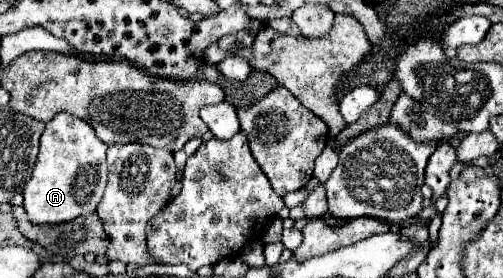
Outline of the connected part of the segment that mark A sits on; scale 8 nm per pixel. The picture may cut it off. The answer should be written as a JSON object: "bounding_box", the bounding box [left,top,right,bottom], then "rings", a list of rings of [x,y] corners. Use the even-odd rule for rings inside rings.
{"bounding_box":[24,112,106,224],"rings":[[[68,112],[56,114],[50,122],[46,122],[46,128],[40,138],[40,152],[36,166],[32,170],[32,178],[26,182],[24,188],[24,208],[28,214],[28,220],[34,224],[62,224],[68,220],[74,220],[78,216],[88,216],[96,212],[96,206],[100,204],[100,198],[106,188],[106,144],[94,134],[92,126]]]}

